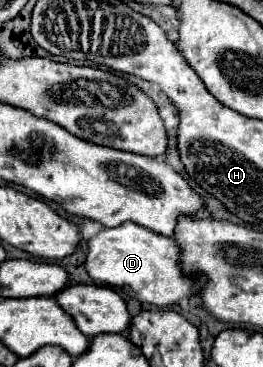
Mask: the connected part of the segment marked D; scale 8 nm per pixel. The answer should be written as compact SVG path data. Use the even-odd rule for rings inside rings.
M124 222L116 228L104 228L98 236L88 240L86 272L94 282L122 288L140 302L168 306L194 294L194 284L178 266L178 252L180 250L172 238L134 226L134 222Z

